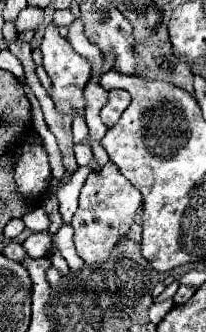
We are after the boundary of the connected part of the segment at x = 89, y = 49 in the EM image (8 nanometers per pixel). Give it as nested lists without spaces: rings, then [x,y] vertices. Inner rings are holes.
[[[75,19],[75,21],[69,25],[67,39],[69,39],[69,43],[73,45],[73,49],[75,49],[79,55],[83,55],[83,57],[87,57],[87,59],[93,61],[93,75],[95,75],[95,73],[99,71],[103,59],[101,59],[99,49],[97,49],[91,41],[87,41],[85,29],[83,29],[83,27],[85,27],[83,21],[81,21],[81,19]]]

